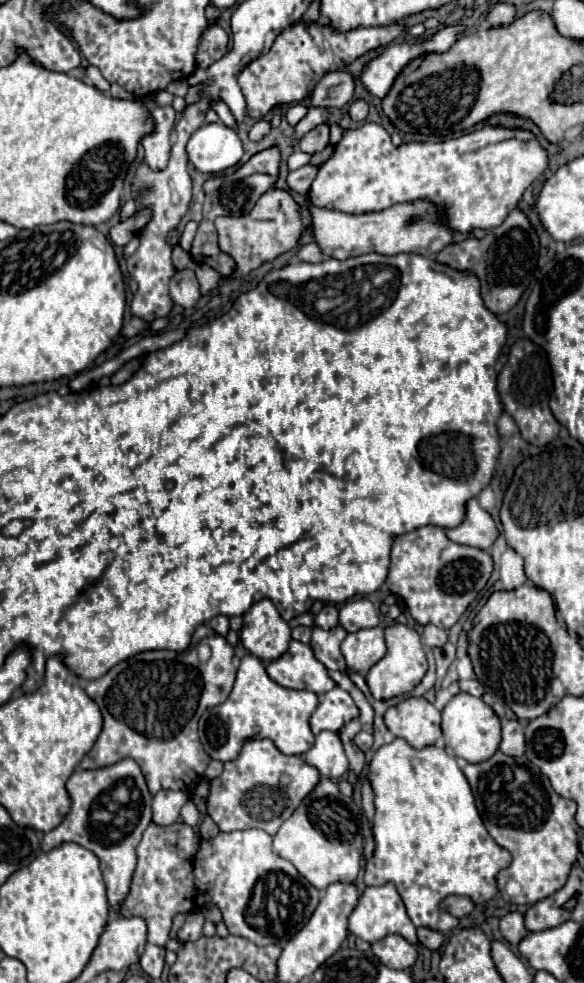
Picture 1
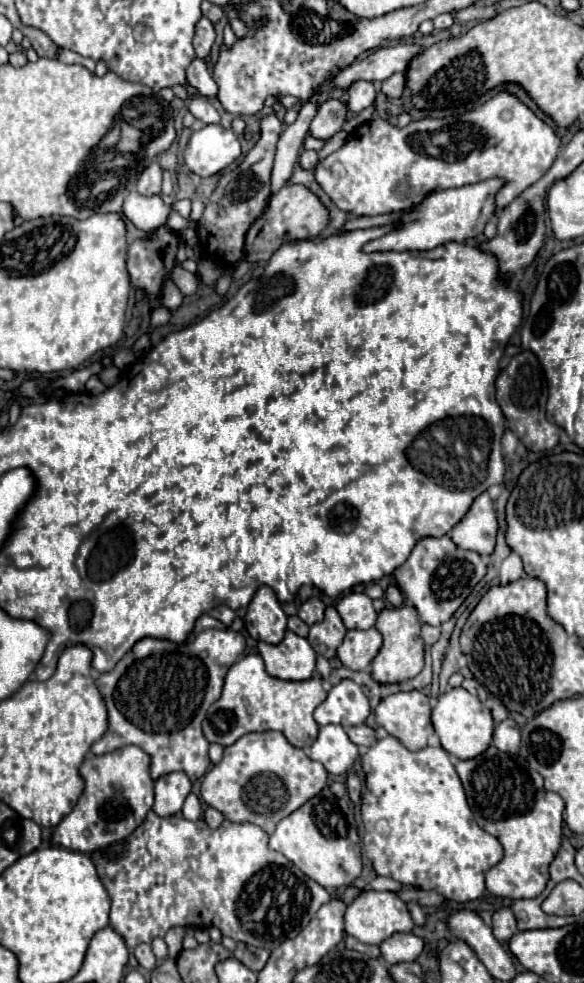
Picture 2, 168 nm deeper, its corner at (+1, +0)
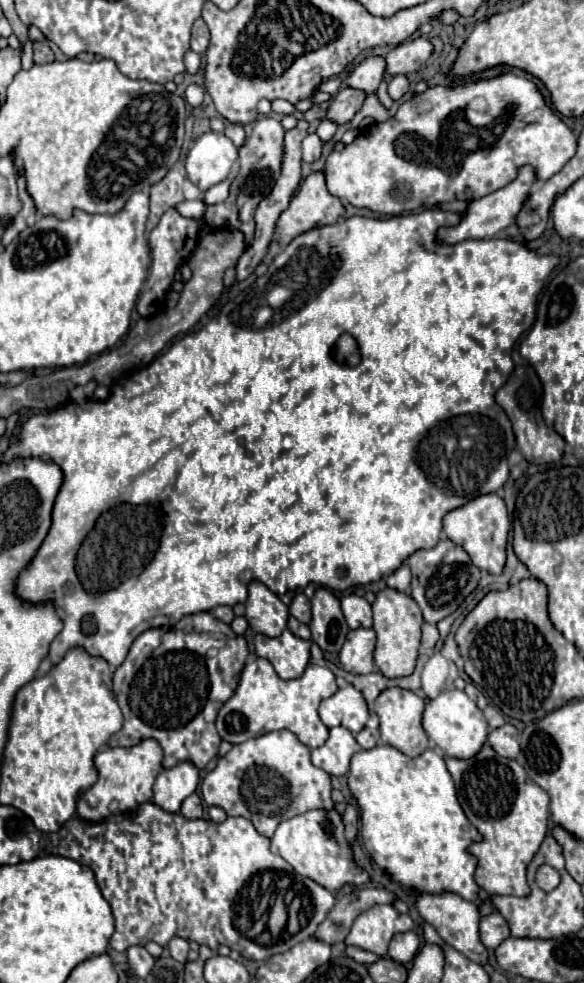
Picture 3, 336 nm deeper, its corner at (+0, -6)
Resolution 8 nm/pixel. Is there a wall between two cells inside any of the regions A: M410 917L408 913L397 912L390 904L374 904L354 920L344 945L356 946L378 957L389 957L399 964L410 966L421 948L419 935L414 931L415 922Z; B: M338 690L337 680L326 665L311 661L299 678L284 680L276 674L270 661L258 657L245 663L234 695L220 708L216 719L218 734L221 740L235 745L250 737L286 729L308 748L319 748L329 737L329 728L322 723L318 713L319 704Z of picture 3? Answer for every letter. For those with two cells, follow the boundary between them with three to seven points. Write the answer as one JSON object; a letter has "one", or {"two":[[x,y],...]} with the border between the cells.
{"A":{"two":[[413,930],[410,929],[397,933],[387,945],[387,956]]},"B":"one"}

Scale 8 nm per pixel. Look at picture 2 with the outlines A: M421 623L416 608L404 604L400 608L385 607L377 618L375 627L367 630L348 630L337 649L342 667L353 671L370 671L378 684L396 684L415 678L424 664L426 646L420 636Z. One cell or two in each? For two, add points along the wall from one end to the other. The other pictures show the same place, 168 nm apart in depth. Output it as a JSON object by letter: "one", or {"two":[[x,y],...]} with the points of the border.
{"A":{"two":[[376,627],[382,637],[382,643],[370,662],[369,669]]}}

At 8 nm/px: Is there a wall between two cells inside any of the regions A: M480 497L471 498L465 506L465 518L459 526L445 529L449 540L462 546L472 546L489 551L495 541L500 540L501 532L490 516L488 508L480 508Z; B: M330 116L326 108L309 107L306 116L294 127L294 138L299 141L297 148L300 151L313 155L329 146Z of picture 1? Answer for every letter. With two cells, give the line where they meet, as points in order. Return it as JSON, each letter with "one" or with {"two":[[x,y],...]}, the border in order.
{"A":"one","B":{"two":[[327,123],[323,122],[315,125],[299,141]]}}

